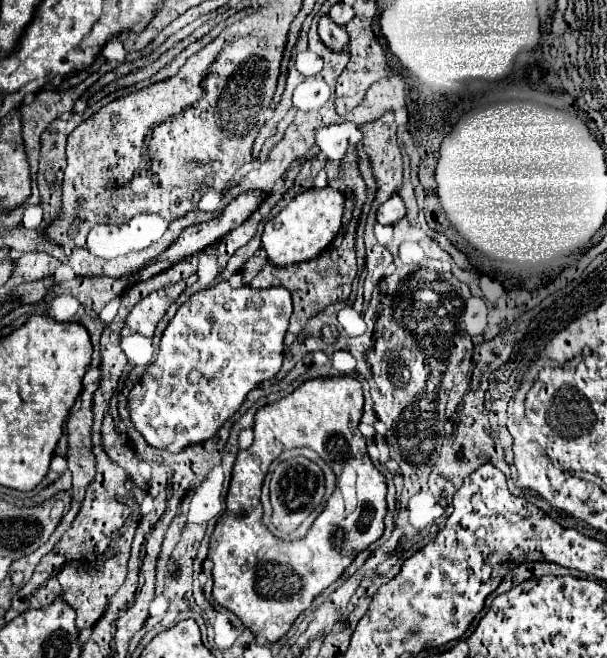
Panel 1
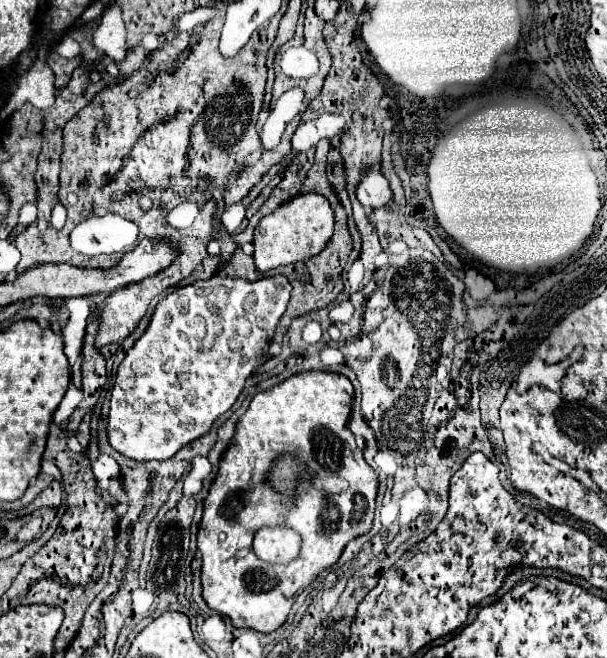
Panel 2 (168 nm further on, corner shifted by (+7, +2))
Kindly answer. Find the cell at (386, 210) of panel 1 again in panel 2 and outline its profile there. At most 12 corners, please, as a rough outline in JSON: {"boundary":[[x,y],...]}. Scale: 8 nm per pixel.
{"boundary":[[369,169],[357,187],[365,209],[389,205],[393,193],[379,169]]}

